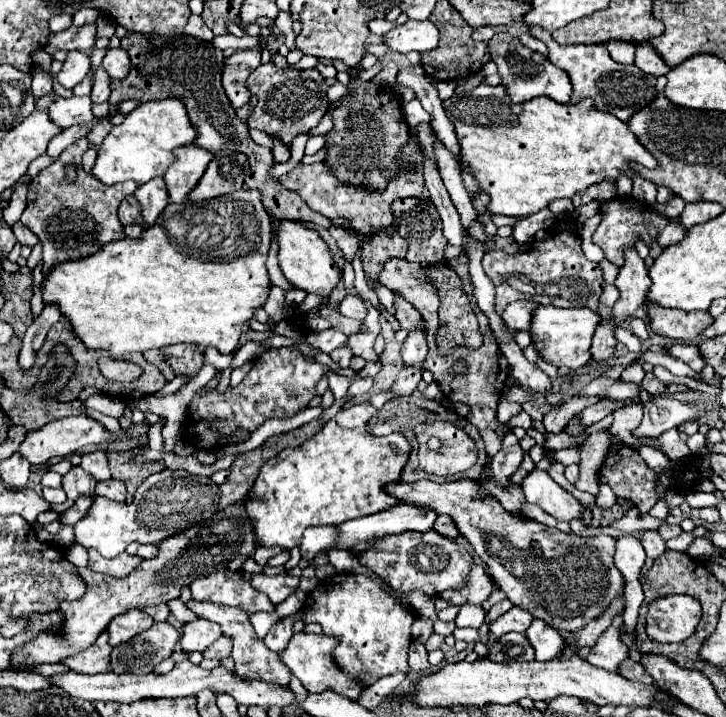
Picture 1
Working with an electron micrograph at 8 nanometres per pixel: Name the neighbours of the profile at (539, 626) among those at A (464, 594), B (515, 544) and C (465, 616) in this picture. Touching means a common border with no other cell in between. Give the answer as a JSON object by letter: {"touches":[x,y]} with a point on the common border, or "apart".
{"A":"apart","B":{"touches":[547,623]},"C":"apart"}

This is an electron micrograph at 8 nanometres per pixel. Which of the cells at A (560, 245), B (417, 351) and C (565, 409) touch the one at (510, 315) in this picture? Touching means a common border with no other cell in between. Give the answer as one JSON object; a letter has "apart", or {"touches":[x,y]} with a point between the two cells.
{"A":{"touches":[518,300]},"B":"apart","C":"apart"}

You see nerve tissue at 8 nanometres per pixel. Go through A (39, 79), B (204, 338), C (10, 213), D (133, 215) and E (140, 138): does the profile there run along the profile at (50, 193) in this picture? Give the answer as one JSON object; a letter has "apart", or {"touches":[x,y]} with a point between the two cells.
{"A":"apart","B":{"touches":[87,255]},"C":{"touches":[27,201]},"D":{"touches":[120,207]},"E":{"touches":[115,183]}}

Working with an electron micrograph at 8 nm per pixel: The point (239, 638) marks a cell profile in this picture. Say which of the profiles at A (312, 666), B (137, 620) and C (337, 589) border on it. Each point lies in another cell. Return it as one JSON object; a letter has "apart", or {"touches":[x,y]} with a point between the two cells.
{"A":{"touches":[285,664]},"B":"apart","C":{"touches":[268,648]}}

